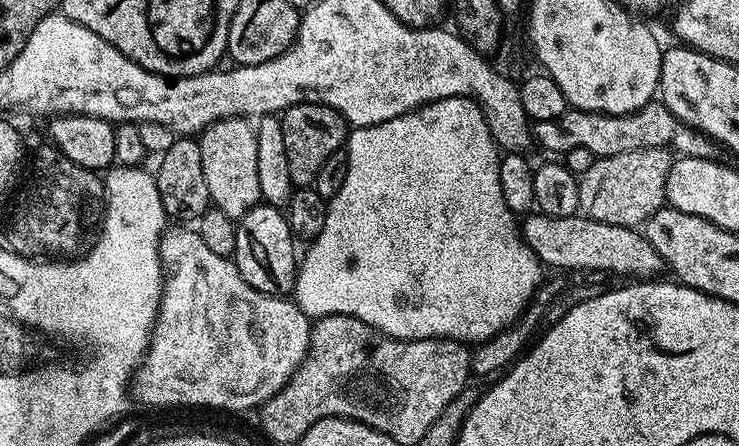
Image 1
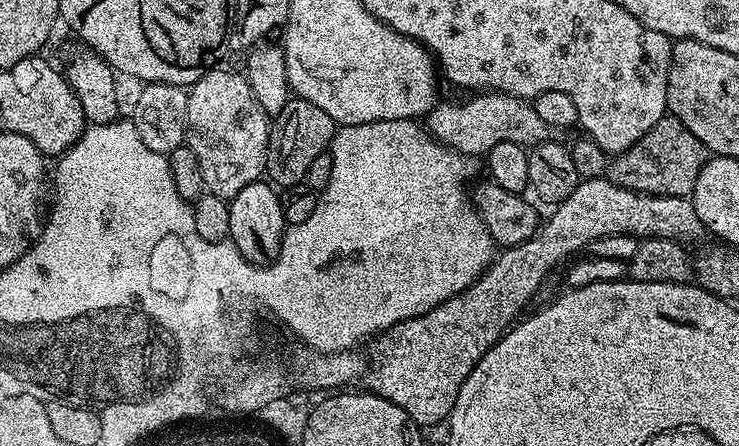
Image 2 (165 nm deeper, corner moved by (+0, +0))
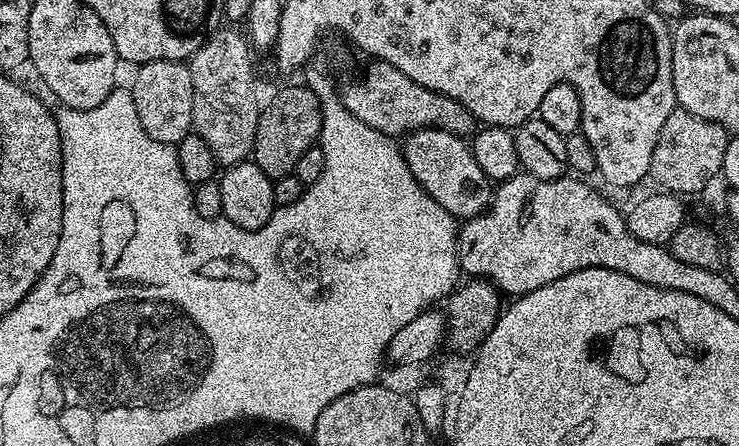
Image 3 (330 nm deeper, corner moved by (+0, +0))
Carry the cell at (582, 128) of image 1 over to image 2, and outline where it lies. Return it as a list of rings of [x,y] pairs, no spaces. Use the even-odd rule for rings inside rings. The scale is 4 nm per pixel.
[[[491,90],[473,96],[476,96],[473,100],[464,100],[461,104],[437,103],[427,114],[426,127],[438,143],[469,158],[484,158],[490,150],[494,150],[494,146],[498,146],[498,142],[535,146],[541,140],[553,139],[554,130],[538,118],[538,110],[534,110],[531,99]]]

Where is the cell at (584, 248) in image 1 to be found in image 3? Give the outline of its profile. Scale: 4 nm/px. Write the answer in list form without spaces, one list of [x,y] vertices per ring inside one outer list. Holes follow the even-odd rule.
[[[419,128],[403,137],[402,151],[406,166],[410,166],[410,174],[414,174],[422,190],[426,190],[426,194],[430,194],[430,198],[434,198],[434,202],[455,216],[457,221],[472,220],[482,215],[492,203],[493,181],[482,174],[482,166],[474,162],[474,154],[465,137],[437,128]]]

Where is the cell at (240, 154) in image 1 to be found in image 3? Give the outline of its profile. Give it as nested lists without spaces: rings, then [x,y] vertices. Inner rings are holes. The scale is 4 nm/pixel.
[[[216,30],[190,57],[193,78],[193,118],[195,135],[206,138],[214,150],[217,165],[240,164],[249,159],[254,146],[262,100],[256,97],[256,72],[252,69],[253,49],[245,33]]]

